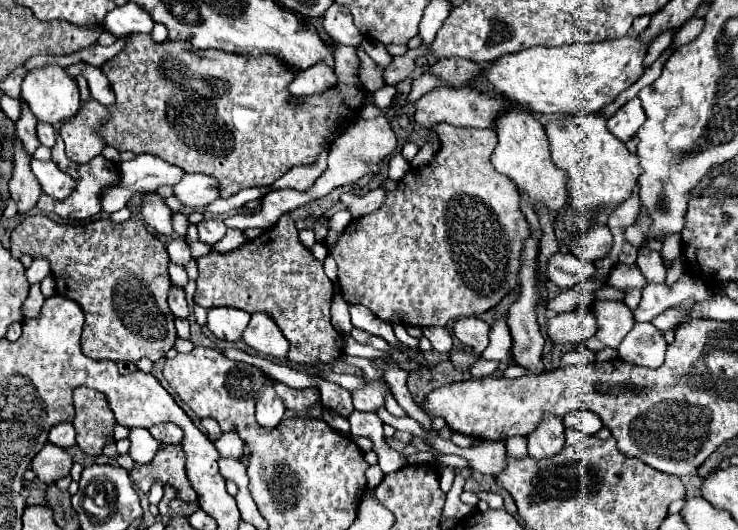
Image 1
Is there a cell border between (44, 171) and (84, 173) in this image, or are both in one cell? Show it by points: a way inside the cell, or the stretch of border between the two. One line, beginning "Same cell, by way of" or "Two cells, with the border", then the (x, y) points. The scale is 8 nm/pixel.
Two cells, with the border (73, 192), (77, 188), (77, 180), (74, 180), (74, 177), (58, 168), (58, 165), (54, 164), (54, 161), (51, 159)

